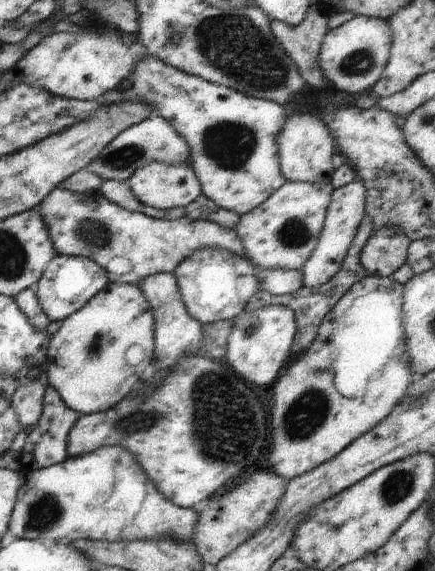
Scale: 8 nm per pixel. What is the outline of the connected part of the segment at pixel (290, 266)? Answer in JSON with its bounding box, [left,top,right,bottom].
[234,181,334,270]

